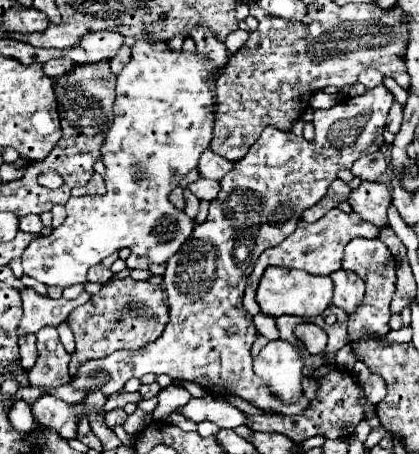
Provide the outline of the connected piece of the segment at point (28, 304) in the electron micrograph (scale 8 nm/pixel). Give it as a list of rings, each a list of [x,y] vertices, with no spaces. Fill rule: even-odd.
[[[23,288],[21,298],[23,298],[23,320],[19,324],[19,334],[21,332],[27,334],[27,332],[37,332],[43,326],[59,326],[61,322],[67,320],[73,308],[89,300],[89,294],[83,292],[75,300],[65,300],[65,298],[53,300],[37,294],[31,288]]]

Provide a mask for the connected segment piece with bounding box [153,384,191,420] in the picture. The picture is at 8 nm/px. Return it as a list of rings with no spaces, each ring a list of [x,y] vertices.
[[[167,386],[159,392],[159,406],[153,412],[153,420],[167,420],[171,412],[185,406],[191,400],[191,394],[181,386]]]

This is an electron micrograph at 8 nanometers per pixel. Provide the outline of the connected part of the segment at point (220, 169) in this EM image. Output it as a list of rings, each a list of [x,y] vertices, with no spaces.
[[[205,150],[201,154],[201,160],[197,164],[197,170],[203,178],[211,178],[211,180],[221,180],[229,170],[233,170],[233,164],[223,160],[219,154],[213,154],[211,150]]]

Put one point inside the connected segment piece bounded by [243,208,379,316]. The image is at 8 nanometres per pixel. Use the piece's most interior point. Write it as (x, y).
(317, 248)

